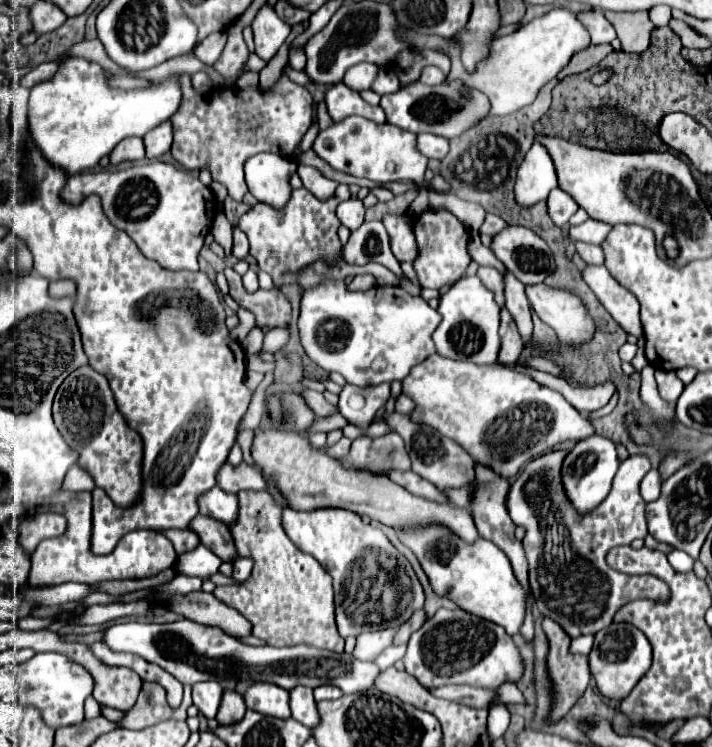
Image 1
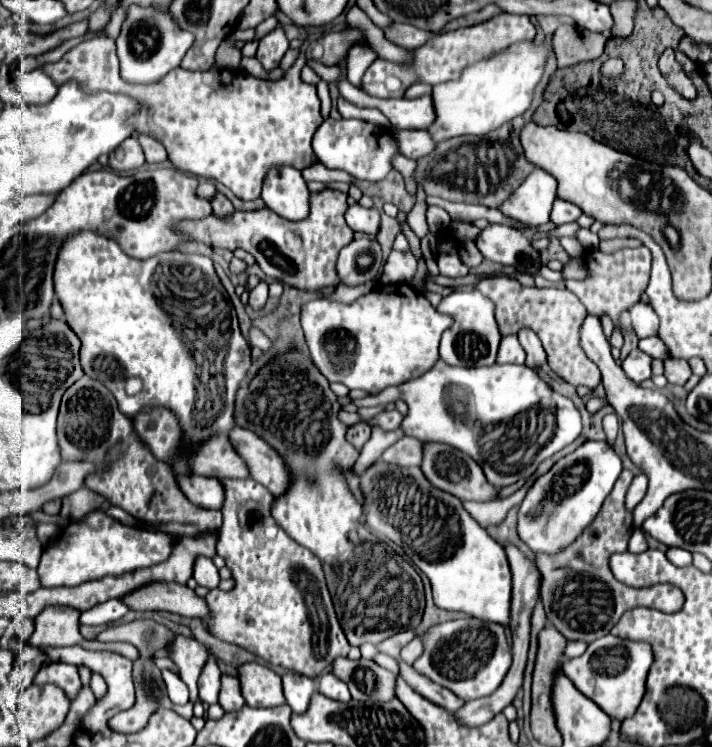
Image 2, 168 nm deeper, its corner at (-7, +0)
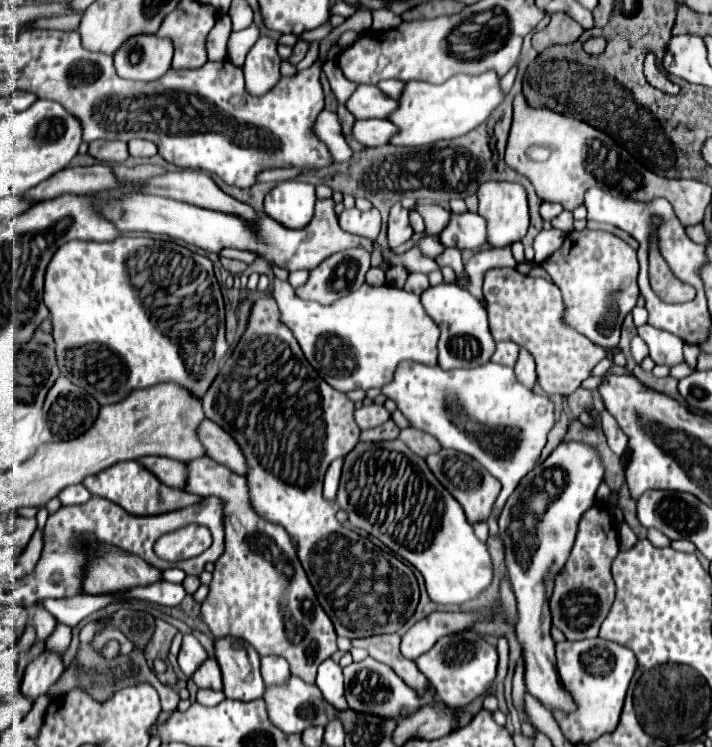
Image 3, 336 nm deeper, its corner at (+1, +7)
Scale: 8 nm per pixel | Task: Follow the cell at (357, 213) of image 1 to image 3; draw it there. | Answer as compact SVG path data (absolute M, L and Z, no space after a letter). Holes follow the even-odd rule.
M356 207L352 209L344 209L340 213L340 227L344 231L368 237L368 239L376 239L378 231L380 231L380 211L376 207L368 209L368 211L360 211Z

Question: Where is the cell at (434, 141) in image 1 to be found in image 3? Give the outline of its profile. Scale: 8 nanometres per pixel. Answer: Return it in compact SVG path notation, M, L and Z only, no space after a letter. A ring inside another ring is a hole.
M366 119L356 121L352 133L366 147L380 147L390 143L390 139L398 133L398 127L388 119Z

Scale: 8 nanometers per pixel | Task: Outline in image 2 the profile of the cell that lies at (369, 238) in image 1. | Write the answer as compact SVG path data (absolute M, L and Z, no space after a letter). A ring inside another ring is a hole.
M360 238L360 240L352 240L338 256L338 262L336 262L336 272L340 276L340 284L346 284L346 286L358 286L358 284L364 284L368 280L374 280L378 270L382 266L382 250L380 250L380 244L374 240L366 240L366 238ZM360 254L370 254L374 258L372 266L368 270L360 270L358 264L356 264L356 258Z

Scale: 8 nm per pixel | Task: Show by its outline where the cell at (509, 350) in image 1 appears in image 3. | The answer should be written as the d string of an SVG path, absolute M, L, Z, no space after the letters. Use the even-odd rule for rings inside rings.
M500 341L496 343L496 351L492 355L492 361L502 363L502 365L514 365L516 357L518 357L518 345L512 341Z

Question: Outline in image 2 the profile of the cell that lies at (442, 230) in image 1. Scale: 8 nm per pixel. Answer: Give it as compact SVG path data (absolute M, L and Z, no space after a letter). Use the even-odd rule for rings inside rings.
M454 250L452 254L440 254L438 256L438 268L440 268L440 274L442 276L450 276L450 278L456 278L456 276L466 276L470 270L462 264L462 260L458 258L458 250Z

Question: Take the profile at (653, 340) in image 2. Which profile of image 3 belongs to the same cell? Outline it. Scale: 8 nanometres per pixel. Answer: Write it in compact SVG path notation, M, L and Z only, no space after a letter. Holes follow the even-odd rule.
M642 325L638 327L638 335L648 345L650 357L656 365L672 367L684 361L684 353L682 353L684 343L678 337L672 337L672 333L664 333L652 325Z

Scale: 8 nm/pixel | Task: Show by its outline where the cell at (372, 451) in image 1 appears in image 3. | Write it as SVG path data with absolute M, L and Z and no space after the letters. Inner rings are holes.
M412 427L402 429L400 435L398 435L398 439L404 441L404 443L406 443L416 455L420 455L420 457L426 457L428 453L436 453L436 449L442 449L440 443L438 443L434 437L430 437L430 435L424 433L424 431L412 429Z

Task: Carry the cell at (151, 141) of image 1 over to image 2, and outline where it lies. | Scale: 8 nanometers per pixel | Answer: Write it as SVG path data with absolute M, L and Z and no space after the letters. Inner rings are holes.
M140 134L138 140L140 140L140 146L144 150L148 164L158 164L158 162L166 160L166 152L164 152L164 146L160 142L156 142L154 138L150 138L146 134Z

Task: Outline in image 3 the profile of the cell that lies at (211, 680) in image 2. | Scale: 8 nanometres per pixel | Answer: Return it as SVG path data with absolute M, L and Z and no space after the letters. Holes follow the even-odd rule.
M184 635L182 641L182 649L178 655L178 665L182 669L182 673L192 679L192 675L196 673L196 669L208 659L208 653L204 651L204 647L200 645L200 641L194 635Z

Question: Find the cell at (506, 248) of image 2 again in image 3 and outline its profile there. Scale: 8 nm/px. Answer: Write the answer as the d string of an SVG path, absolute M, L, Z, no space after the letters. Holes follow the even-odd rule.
M462 213L452 215L448 227L438 235L438 239L446 247L458 249L480 249L488 245L488 229L486 219L478 213Z

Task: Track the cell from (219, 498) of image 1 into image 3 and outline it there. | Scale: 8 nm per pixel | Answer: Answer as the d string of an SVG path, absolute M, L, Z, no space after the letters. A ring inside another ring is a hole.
M142 457L140 463L146 469L152 469L152 473L168 487L184 489L188 483L188 469L180 461L172 461L168 457Z

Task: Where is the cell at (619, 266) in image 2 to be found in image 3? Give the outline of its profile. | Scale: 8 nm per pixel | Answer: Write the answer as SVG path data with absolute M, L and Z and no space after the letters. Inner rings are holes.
M570 231L564 239L564 245L552 255L548 257L542 267L548 271L548 275L552 277L552 281L560 287L562 295L564 295L564 303L566 303L566 317L568 323L580 331L582 335L586 335L592 343L604 347L604 345L612 345L612 349L618 345L620 341L620 325L624 321L624 317L632 311L632 307L636 305L636 299L640 295L638 291L638 259L636 259L636 251L622 241L620 237L606 233L606 231Z

